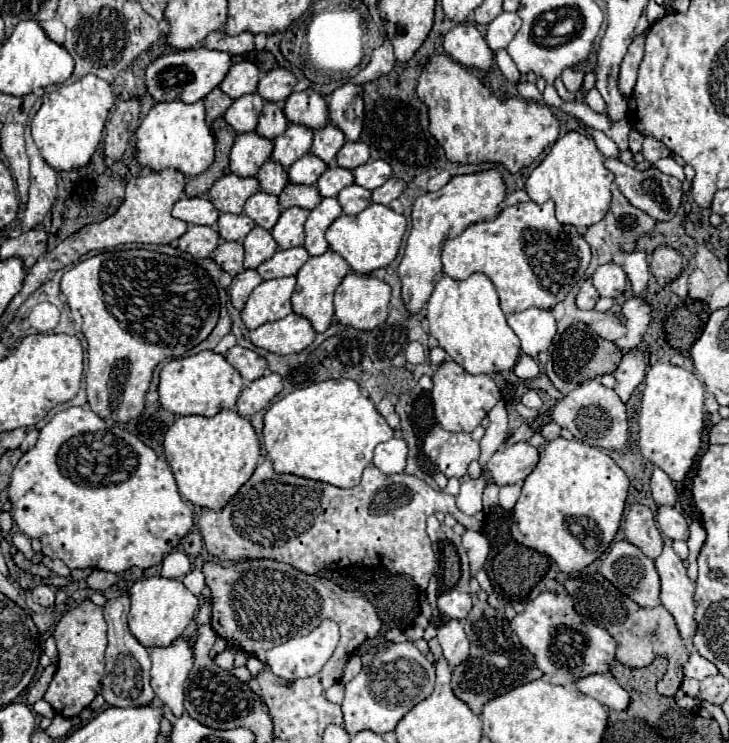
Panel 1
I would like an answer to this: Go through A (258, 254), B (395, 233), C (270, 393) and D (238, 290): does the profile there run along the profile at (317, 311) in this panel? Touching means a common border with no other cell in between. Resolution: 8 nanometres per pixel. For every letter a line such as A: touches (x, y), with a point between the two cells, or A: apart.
A: apart
B: touches (341, 257)
C: apart
D: apart

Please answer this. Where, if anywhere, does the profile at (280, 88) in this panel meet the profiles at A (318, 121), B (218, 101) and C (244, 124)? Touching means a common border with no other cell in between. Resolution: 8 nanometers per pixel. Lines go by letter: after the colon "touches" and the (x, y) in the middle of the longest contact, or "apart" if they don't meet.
A: touches (287, 97)
B: apart
C: touches (260, 95)

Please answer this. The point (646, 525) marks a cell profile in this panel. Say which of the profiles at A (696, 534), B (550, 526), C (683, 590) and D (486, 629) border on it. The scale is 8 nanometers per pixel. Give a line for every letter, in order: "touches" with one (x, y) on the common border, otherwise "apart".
A: apart
B: touches (624, 514)
C: touches (661, 551)
D: apart

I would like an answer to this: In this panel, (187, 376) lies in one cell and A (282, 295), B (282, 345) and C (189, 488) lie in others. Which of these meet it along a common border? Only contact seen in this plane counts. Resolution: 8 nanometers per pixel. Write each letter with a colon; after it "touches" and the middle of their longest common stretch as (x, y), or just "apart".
A: apart
B: apart
C: touches (206, 415)

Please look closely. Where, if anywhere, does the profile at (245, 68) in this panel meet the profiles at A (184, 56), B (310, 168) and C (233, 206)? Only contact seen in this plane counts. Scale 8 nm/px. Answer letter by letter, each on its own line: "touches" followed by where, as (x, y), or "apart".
A: touches (225, 75)
B: apart
C: apart

